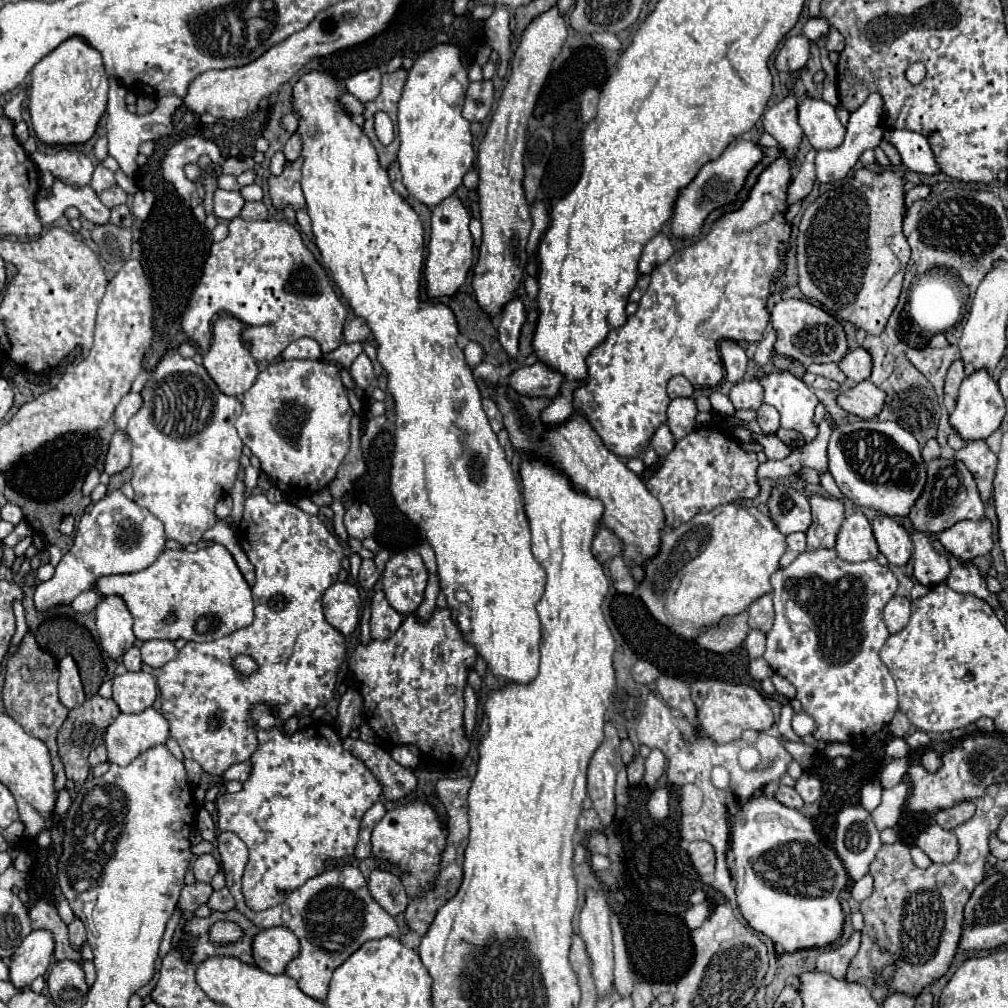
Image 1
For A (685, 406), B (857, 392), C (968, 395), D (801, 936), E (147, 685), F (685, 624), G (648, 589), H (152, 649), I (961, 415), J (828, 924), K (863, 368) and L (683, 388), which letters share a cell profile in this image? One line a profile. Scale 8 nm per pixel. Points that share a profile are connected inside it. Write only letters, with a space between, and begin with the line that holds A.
A
B
C I
D J
E
F G
H
K
L

